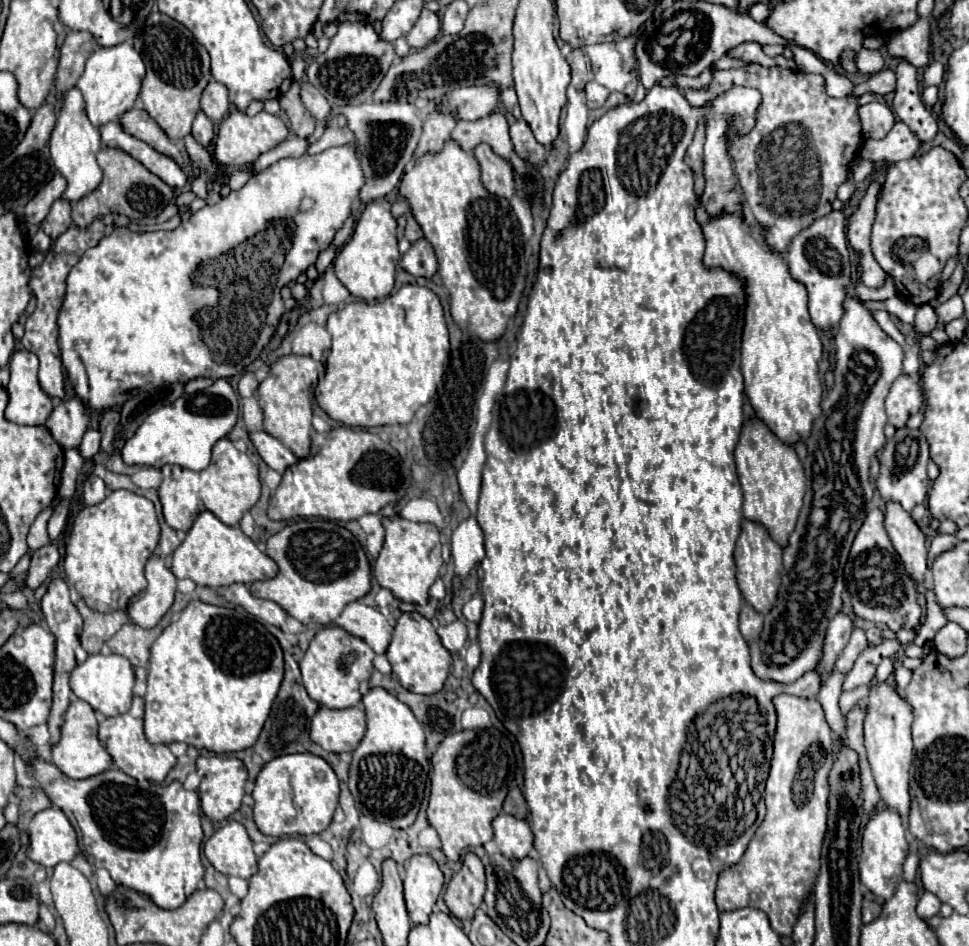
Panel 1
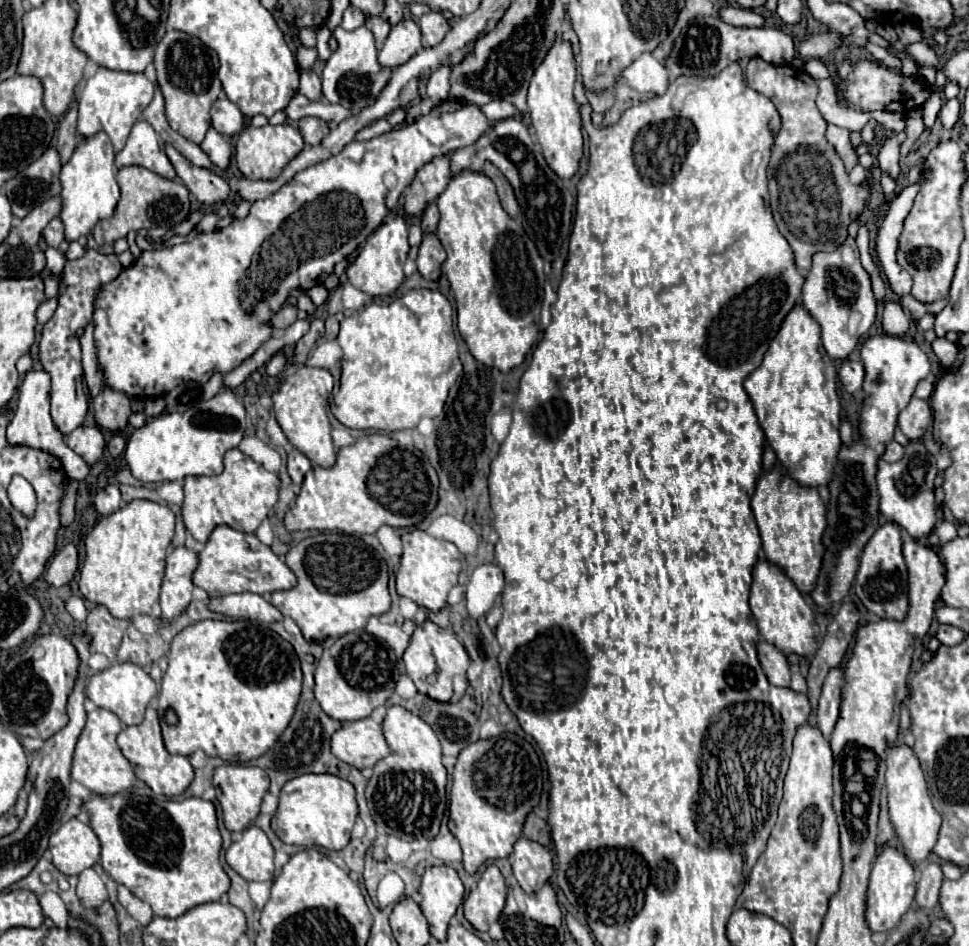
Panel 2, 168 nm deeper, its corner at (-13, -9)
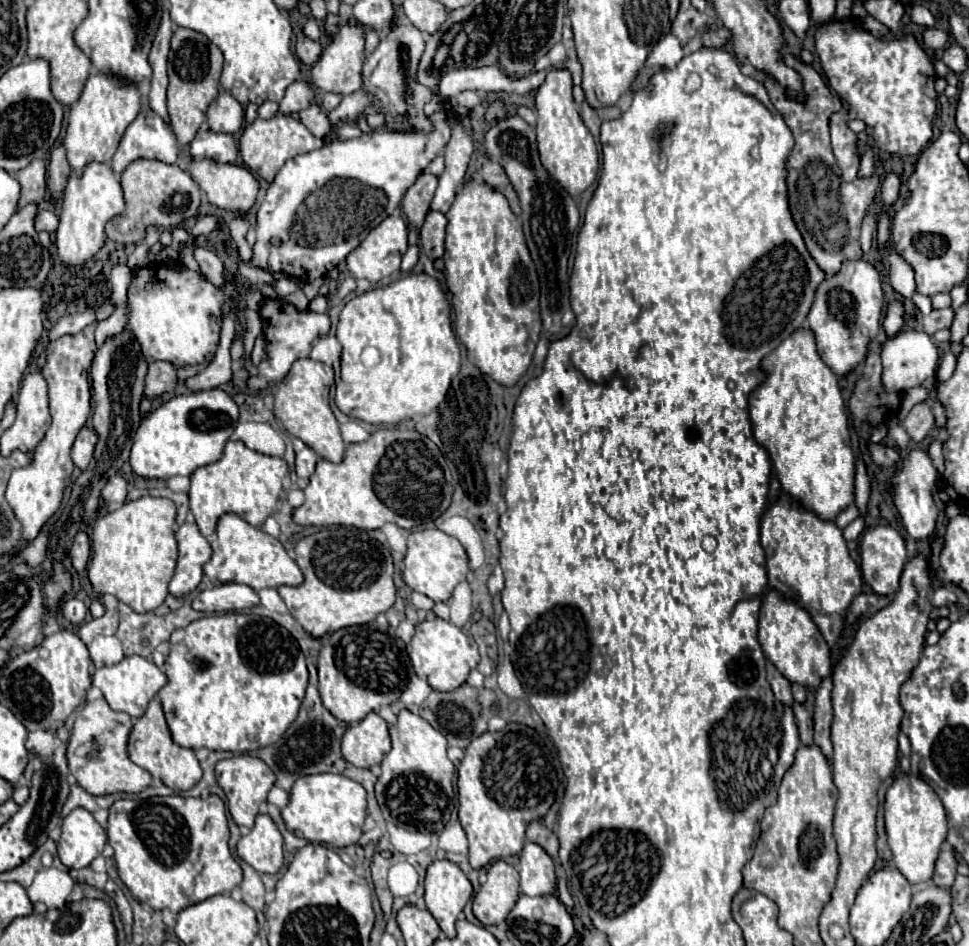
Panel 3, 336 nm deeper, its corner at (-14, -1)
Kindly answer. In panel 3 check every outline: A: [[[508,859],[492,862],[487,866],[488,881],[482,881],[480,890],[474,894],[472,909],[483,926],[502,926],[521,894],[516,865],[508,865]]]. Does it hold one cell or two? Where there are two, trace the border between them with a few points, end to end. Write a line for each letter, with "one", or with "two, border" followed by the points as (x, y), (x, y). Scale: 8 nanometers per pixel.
A: one

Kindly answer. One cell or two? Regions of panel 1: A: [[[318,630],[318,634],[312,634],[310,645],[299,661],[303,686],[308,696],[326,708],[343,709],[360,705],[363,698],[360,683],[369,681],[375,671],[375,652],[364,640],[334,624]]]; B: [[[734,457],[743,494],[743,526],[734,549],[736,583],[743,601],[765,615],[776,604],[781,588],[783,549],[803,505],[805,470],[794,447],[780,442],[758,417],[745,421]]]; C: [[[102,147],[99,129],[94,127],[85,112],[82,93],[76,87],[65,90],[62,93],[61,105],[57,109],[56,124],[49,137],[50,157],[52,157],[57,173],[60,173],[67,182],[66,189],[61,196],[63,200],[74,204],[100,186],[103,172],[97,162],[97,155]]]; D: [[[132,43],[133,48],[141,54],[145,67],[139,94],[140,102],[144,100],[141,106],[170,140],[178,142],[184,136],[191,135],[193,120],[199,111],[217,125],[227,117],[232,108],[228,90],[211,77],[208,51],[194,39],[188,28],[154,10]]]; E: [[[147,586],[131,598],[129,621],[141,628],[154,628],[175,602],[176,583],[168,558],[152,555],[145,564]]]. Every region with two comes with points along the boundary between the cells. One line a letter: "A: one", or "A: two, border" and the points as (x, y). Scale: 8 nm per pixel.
A: one
B: two, border (743, 519), (747, 518), (759, 523), (782, 549)
C: one
D: two, border (211, 77), (200, 94), (201, 110)
E: one

